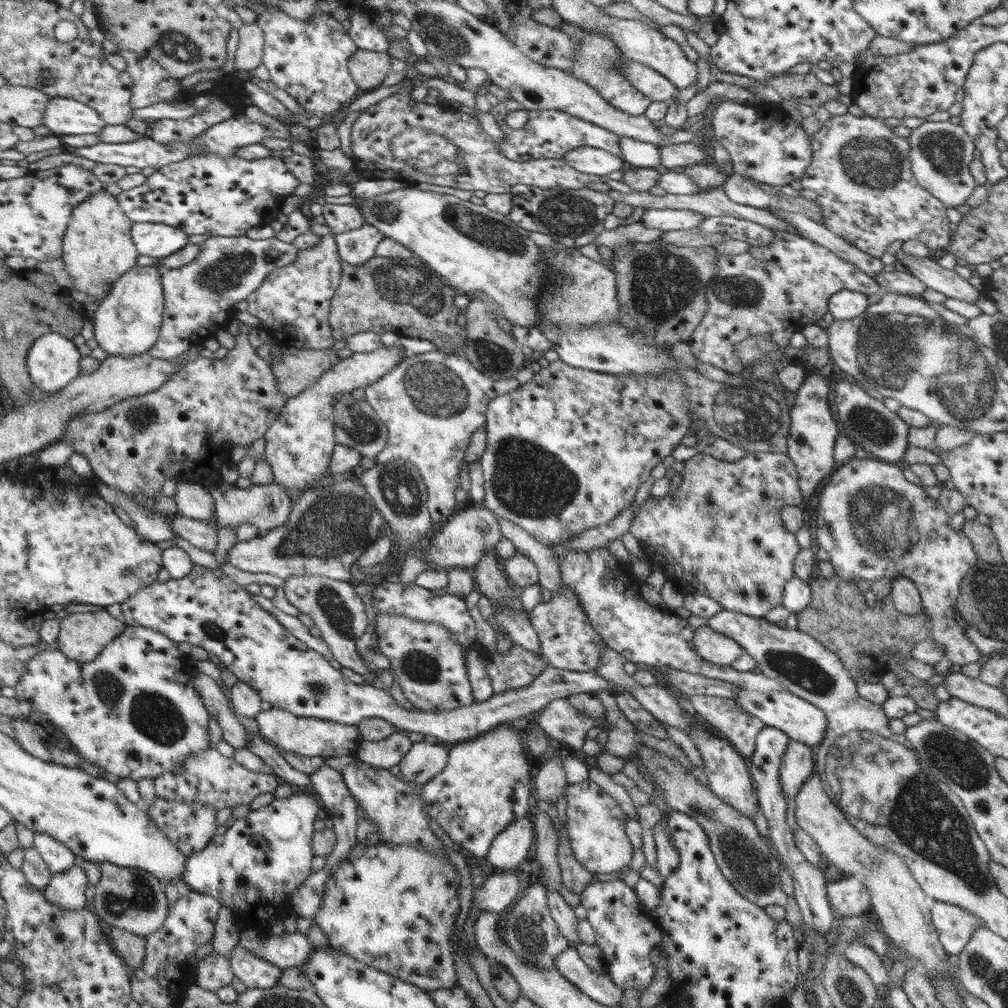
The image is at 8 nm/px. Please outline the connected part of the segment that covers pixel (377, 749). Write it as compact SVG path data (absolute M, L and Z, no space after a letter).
M403 732L390 734L382 741L364 741L355 752L355 756L371 765L390 769L402 760L410 750L412 742Z

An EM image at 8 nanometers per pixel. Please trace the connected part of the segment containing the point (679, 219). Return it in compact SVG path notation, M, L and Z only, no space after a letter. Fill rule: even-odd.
M647 209L640 216L640 223L648 229L658 230L662 233L669 231L688 231L698 227L705 217L690 210L673 209Z

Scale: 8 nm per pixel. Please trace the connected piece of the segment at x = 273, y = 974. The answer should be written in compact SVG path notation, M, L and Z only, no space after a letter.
M236 943L229 954L231 969L248 989L265 989L278 985L282 969L256 957L254 953Z

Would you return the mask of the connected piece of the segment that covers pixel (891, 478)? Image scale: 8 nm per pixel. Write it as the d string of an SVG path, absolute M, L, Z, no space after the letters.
M850 459L848 462L837 465L835 471L830 478L832 480L831 484L826 485L820 494L819 509L820 517L816 529L816 542L818 542L818 548L824 548L826 552L830 555L829 562L834 568L835 574L838 574L842 580L868 580L875 581L880 578L890 578L894 579L908 579L910 582L916 584L918 592L920 592L920 598L922 598L922 606L924 614L928 616L928 638L934 640L935 644L938 644L943 650L943 659L946 659L954 665L967 665L968 663L976 663L982 660L982 656L979 654L979 650L972 641L964 634L964 630L958 623L956 623L956 606L957 598L959 597L959 588L962 579L968 574L970 567L976 564L979 558L976 556L974 549L972 548L972 543L970 539L963 533L963 530L955 530L950 526L950 516L948 512L944 509L944 506L940 504L938 499L931 498L921 484L910 483L904 478L902 474L903 469L896 463L890 463L880 460L862 460L862 459Z

